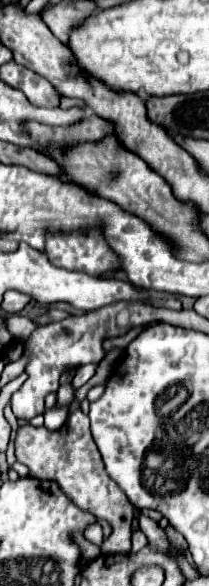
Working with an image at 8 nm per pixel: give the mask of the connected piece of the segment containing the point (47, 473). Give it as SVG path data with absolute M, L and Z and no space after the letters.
M74 409L66 425L54 433L50 433L46 427L38 429L34 425L22 425L16 431L16 459L30 469L34 479L58 483L74 505L94 515L96 519L106 519L110 523L112 535L102 541L102 553L130 551L134 505L128 501L124 491L112 483L112 479L108 479L98 447L90 435L90 421L80 409Z

